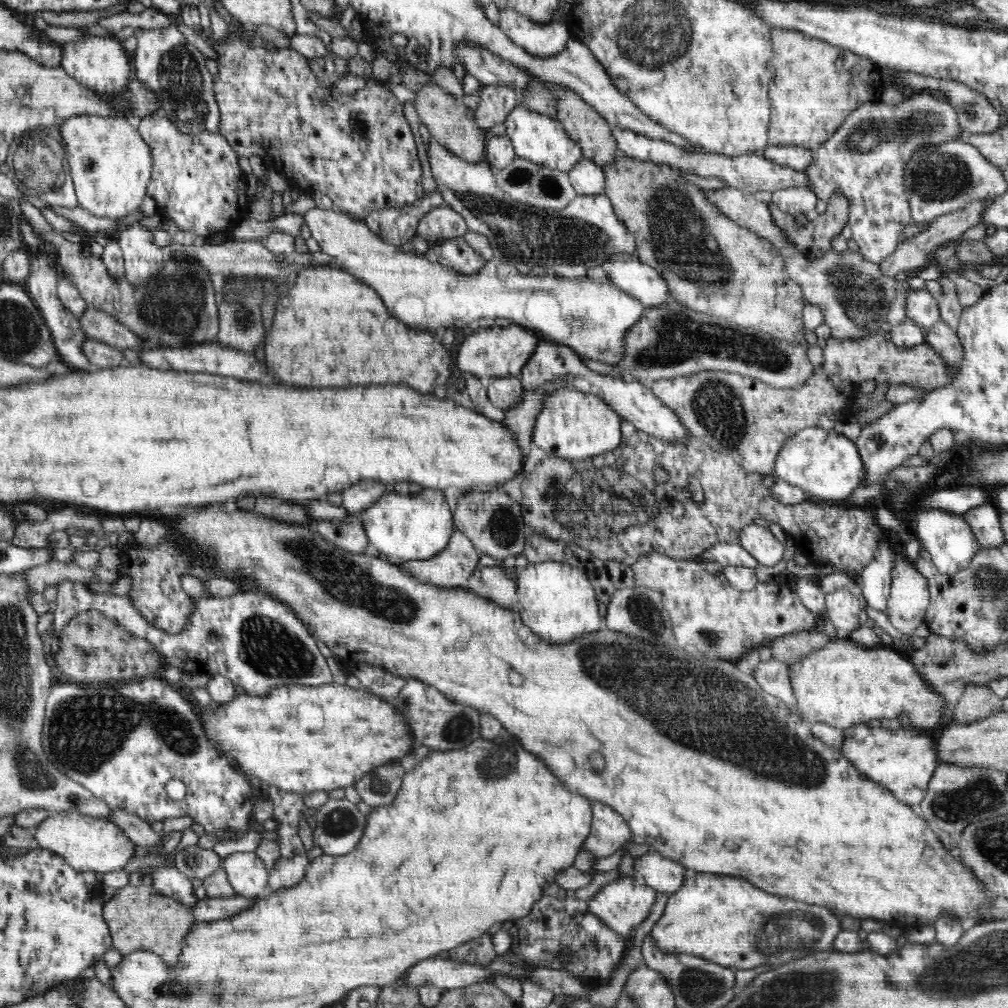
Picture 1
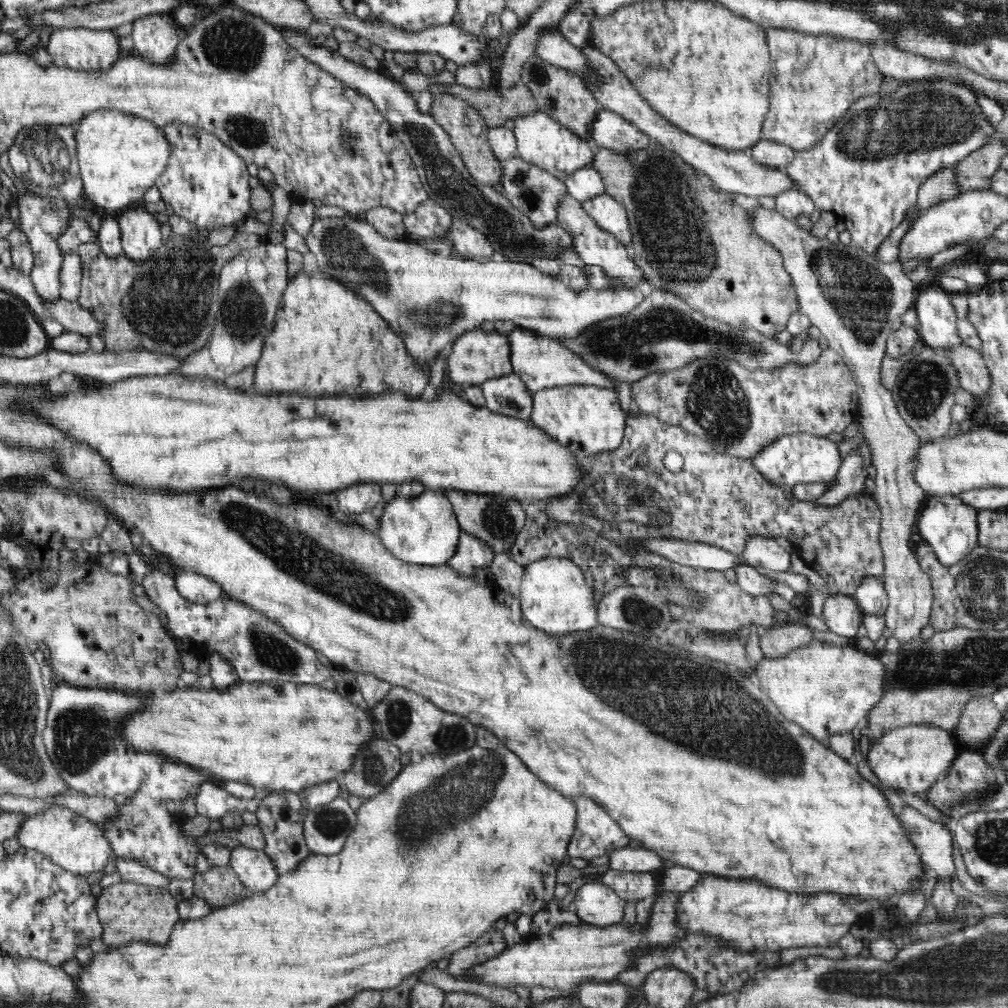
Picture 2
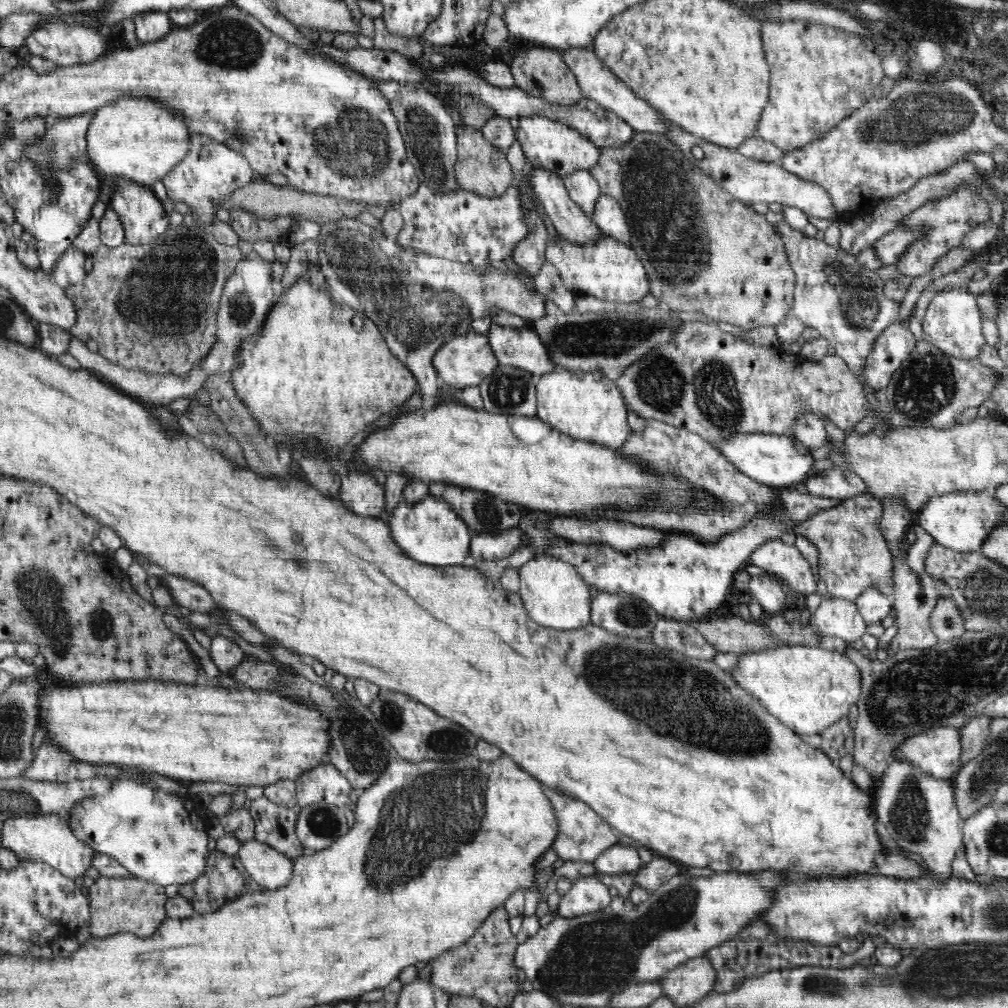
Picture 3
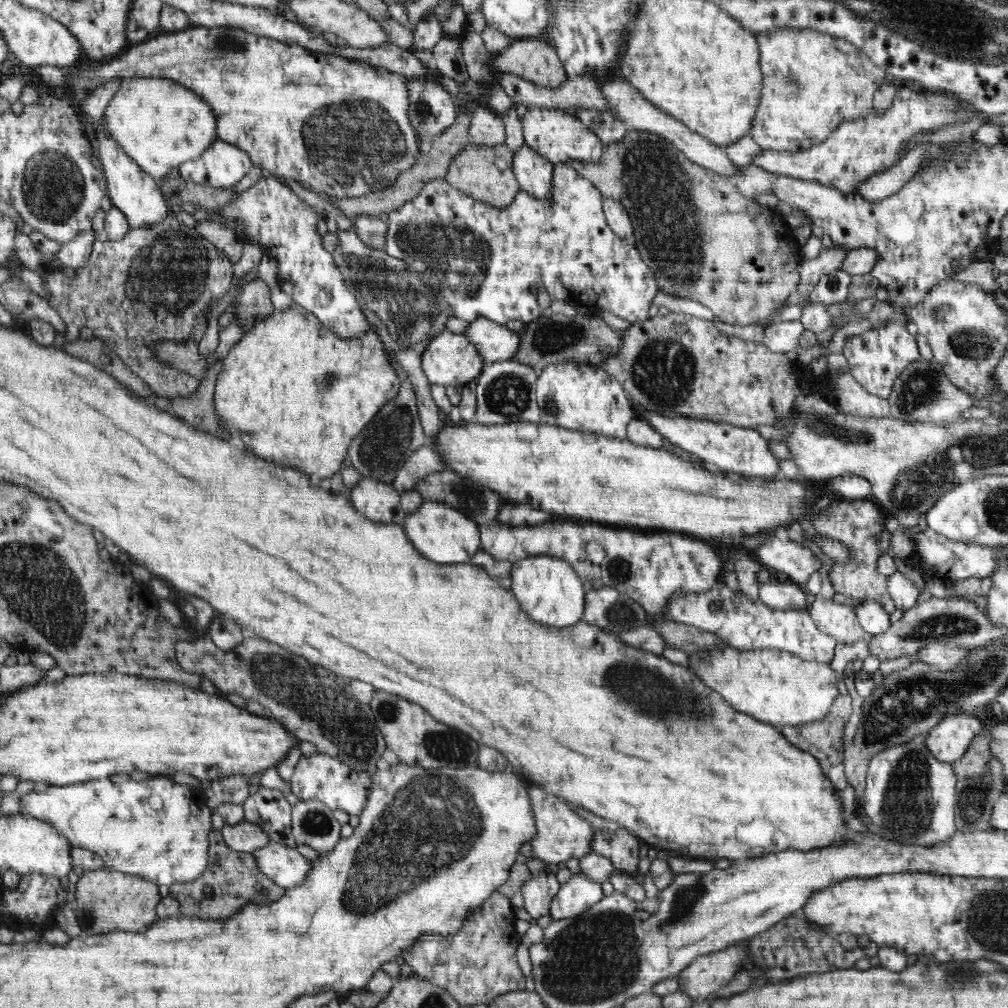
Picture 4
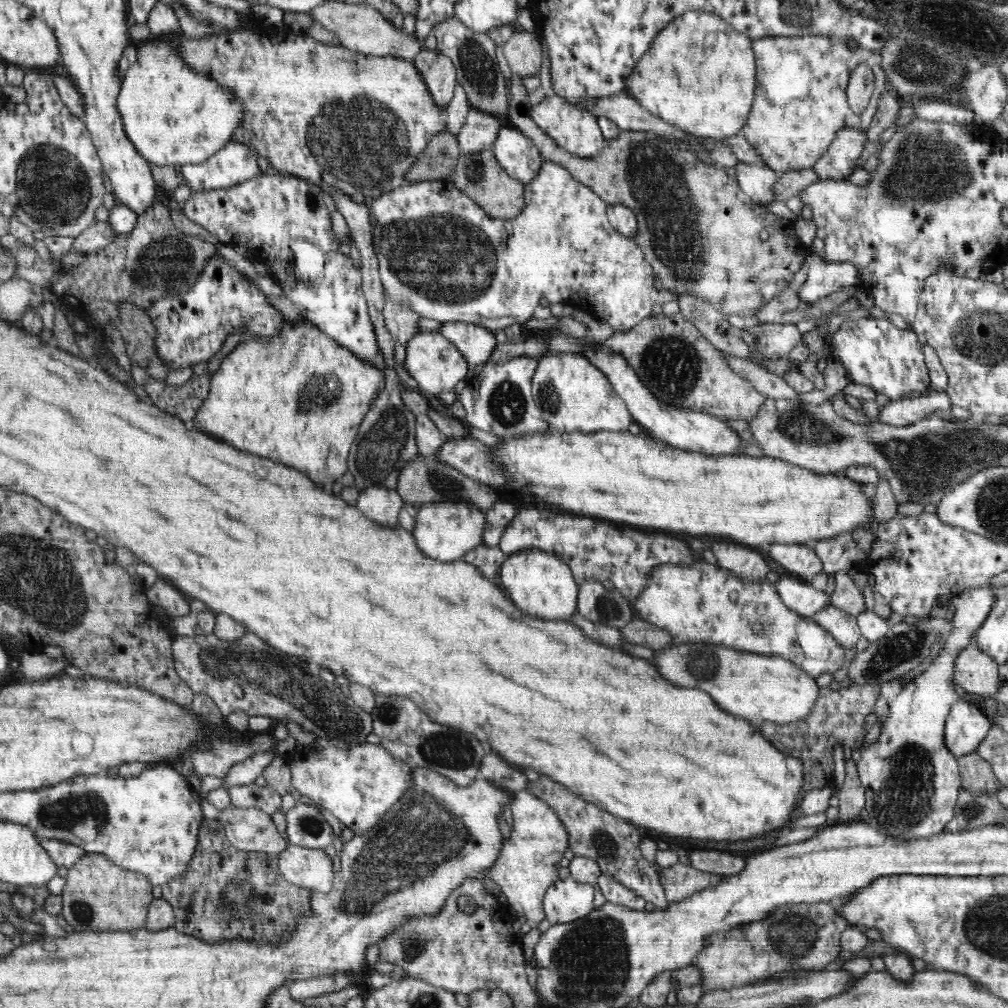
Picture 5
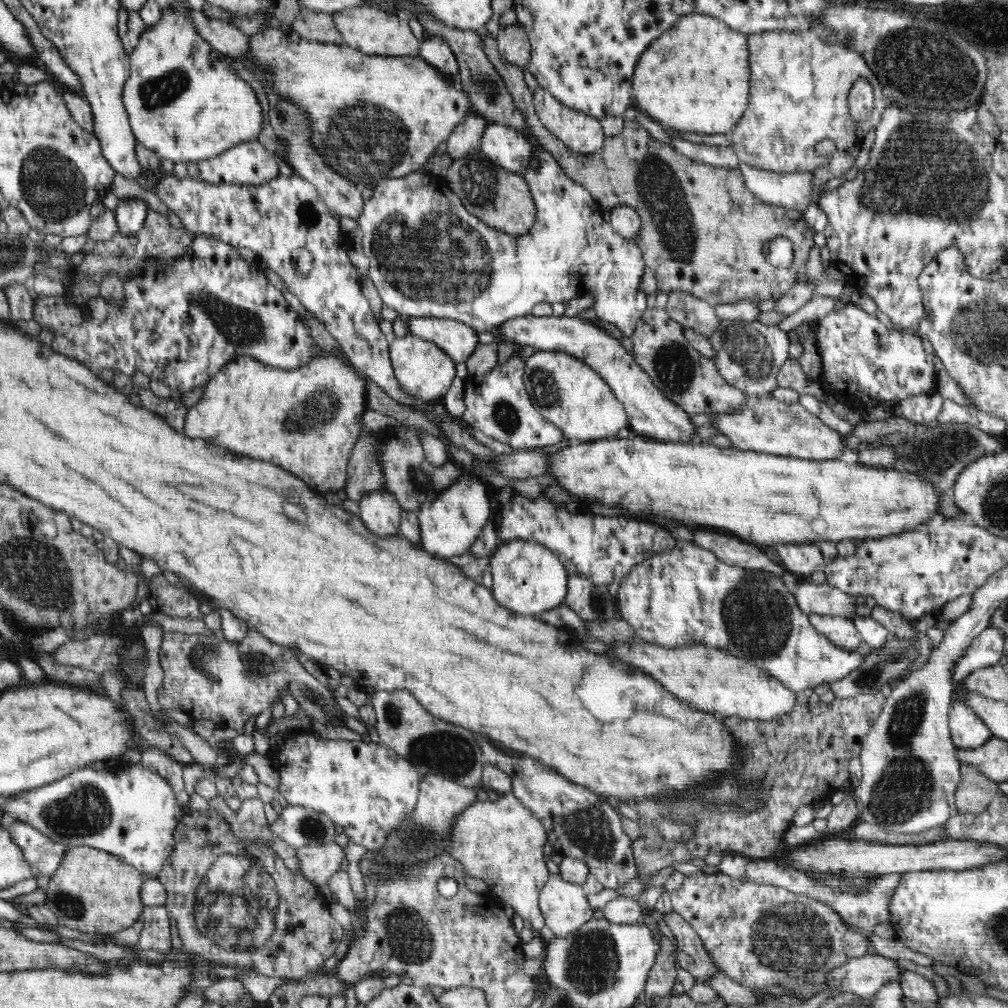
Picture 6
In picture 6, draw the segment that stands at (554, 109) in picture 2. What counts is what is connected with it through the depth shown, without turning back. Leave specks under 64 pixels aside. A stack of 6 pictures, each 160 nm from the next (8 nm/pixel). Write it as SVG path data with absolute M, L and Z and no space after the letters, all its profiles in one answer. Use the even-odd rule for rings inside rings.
M519 25L501 28L498 32L497 49L511 65L526 69L530 60L531 44L526 31Z

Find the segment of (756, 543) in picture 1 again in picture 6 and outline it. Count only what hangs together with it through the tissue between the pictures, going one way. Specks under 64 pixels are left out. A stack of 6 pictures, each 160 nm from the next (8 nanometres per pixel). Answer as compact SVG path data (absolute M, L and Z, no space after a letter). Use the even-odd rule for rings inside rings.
M782 544L774 545L782 567L791 574L809 577L814 572L823 572L827 565L817 544Z

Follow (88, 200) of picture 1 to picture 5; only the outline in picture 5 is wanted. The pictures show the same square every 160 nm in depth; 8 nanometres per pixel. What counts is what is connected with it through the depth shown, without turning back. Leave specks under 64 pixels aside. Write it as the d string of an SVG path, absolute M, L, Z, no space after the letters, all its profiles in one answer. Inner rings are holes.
M174 34L167 35L166 40L140 43L137 59L122 77L121 90L117 97L117 108L122 115L124 132L150 166L195 165L204 162L232 141L232 134L240 126L244 114L243 105L228 88L219 86L218 81L204 73L196 73L188 67L188 63L182 61L170 38L174 38Z

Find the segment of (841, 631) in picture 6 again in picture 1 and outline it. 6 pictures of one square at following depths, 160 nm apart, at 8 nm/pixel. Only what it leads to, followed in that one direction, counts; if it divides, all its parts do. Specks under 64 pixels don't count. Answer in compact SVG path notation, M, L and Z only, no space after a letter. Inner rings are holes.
M835 590L825 596L825 615L838 628L853 633L864 621L864 610L858 598L848 590Z

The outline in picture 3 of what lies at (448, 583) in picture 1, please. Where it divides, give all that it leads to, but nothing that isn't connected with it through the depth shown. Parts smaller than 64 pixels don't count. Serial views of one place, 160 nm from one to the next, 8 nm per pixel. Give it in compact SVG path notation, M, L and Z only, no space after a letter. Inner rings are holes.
M512 527L500 533L498 538L490 538L488 534L472 534L470 538L471 562L477 560L500 560L514 554L526 537L518 527Z

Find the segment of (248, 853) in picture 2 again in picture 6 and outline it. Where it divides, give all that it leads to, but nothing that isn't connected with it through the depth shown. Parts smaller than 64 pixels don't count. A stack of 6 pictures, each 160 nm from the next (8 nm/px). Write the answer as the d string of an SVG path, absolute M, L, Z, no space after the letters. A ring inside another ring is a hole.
M335 841L299 848L296 854L300 865L298 874L328 896L327 882L332 874L340 870L345 856L344 848Z

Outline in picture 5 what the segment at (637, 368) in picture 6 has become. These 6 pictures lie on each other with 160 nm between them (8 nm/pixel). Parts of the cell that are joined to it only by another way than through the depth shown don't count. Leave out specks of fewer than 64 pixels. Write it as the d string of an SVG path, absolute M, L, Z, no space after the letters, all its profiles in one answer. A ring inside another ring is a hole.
M590 345L584 352L590 364L601 370L610 381L614 392L625 402L633 422L637 423L650 438L664 442L666 445L689 452L698 452L705 456L740 456L744 453L738 432L728 427L724 421L706 413L694 412L684 408L671 407L654 397L654 393L646 389L636 371L626 363L626 359L608 347Z

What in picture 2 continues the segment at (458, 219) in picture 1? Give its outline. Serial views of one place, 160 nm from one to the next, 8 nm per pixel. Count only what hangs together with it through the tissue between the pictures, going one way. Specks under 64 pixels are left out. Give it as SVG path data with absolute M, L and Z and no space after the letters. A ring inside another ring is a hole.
M428 198L418 205L415 212L403 215L402 221L406 235L420 236L421 240L446 239L453 218L445 208Z

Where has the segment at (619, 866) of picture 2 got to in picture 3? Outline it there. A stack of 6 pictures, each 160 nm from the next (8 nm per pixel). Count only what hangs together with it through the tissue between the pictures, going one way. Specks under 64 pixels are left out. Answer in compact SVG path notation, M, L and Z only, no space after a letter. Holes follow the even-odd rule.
M616 844L599 854L594 860L594 868L607 879L613 874L631 873L638 870L642 858L634 847Z

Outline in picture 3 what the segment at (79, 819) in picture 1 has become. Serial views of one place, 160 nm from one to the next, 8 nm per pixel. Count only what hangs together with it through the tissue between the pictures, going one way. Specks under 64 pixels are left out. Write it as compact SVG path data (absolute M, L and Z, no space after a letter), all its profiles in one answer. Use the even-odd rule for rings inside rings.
M56 813L34 818L14 817L3 821L1 847L15 853L20 861L46 862L62 874L75 879L90 868L94 850L85 842L78 840L70 828L68 818Z

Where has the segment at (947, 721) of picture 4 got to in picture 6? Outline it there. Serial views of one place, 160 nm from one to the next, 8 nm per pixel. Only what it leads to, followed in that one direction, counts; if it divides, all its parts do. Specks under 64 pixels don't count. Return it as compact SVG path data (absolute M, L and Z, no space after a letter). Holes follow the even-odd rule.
M959 699L952 703L949 729L958 749L975 749L994 737L988 725Z

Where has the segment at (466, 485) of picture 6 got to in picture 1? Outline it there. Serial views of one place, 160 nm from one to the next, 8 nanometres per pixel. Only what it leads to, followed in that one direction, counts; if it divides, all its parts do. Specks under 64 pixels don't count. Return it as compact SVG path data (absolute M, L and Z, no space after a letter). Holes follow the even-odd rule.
M423 488L416 495L400 495L386 492L371 508L358 515L364 523L366 536L372 550L385 555L392 562L422 561L436 556L448 546L448 540L454 530L452 512L441 490Z

